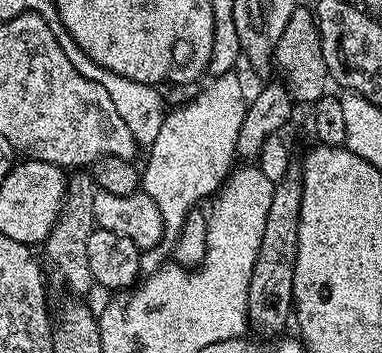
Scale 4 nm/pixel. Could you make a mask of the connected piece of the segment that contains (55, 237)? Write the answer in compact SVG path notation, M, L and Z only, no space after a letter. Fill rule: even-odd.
M73 170L64 184L64 204L60 206L60 215L56 219L54 229L42 244L42 250L48 254L49 265L56 270L57 277L76 297L84 297L84 294L94 287L90 263L86 261L86 241L90 241L90 233L97 228L94 217L94 197L97 190L97 185L87 170Z

